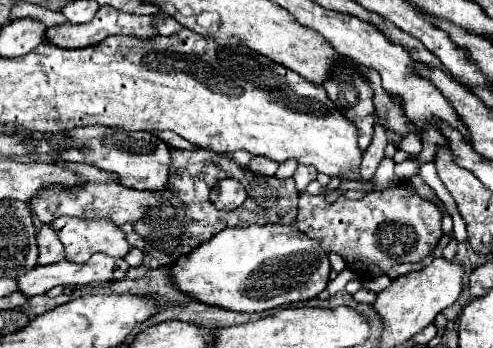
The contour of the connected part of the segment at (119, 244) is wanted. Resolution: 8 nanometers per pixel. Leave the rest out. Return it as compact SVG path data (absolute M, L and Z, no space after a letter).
M62 216L52 222L58 238L66 250L66 260L86 262L92 254L104 252L124 258L130 252L130 244L120 226L110 220L80 220Z

